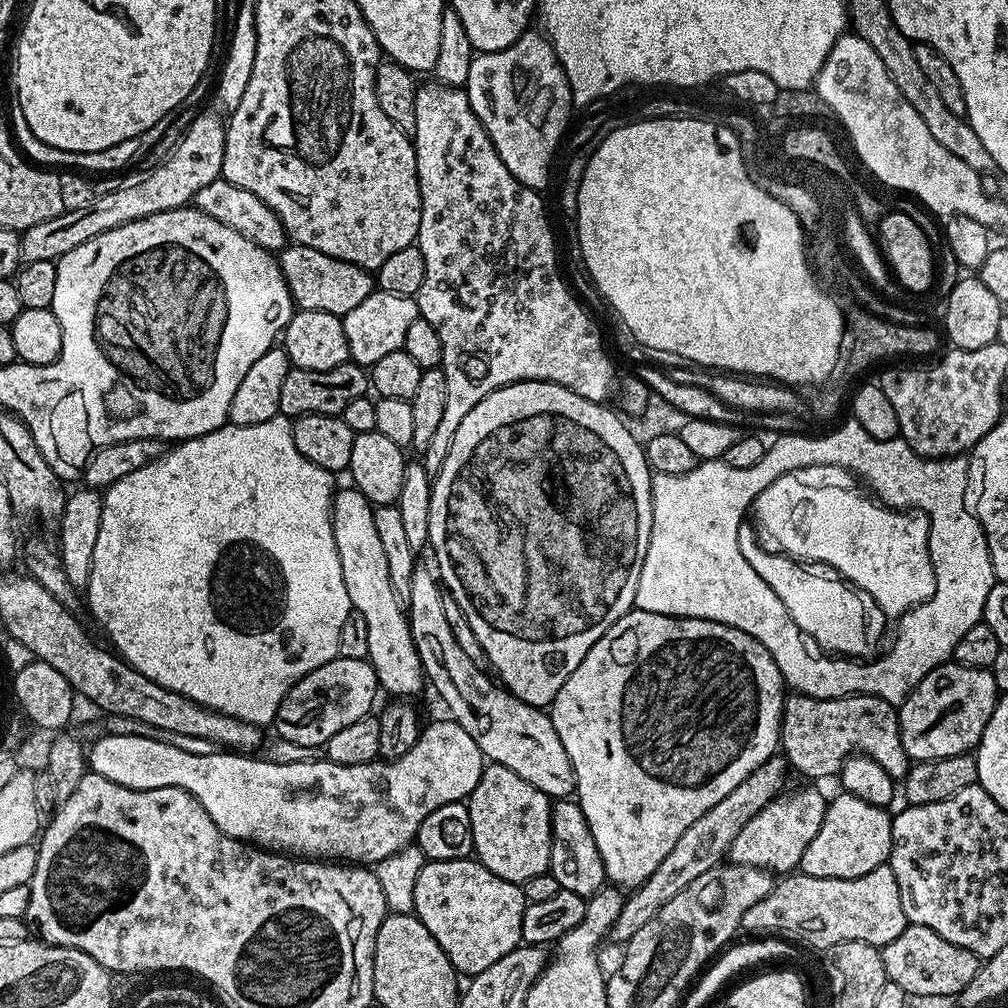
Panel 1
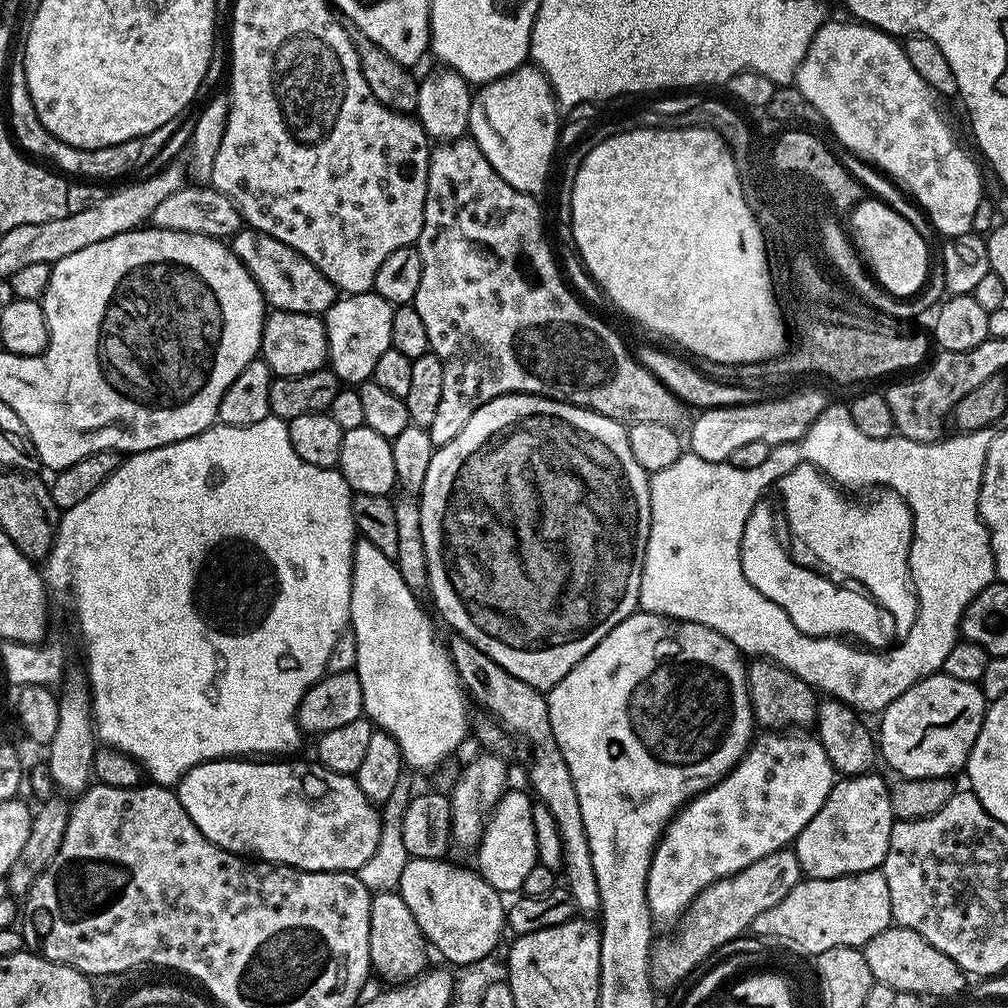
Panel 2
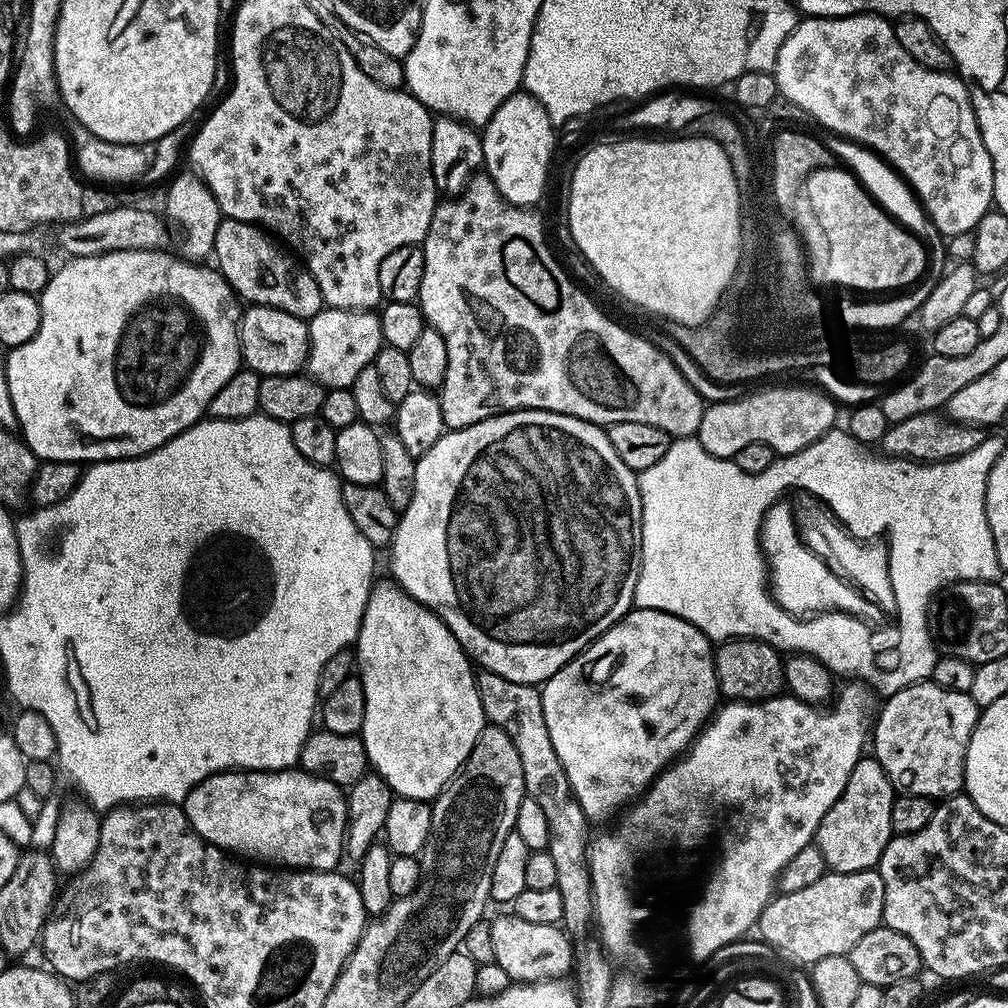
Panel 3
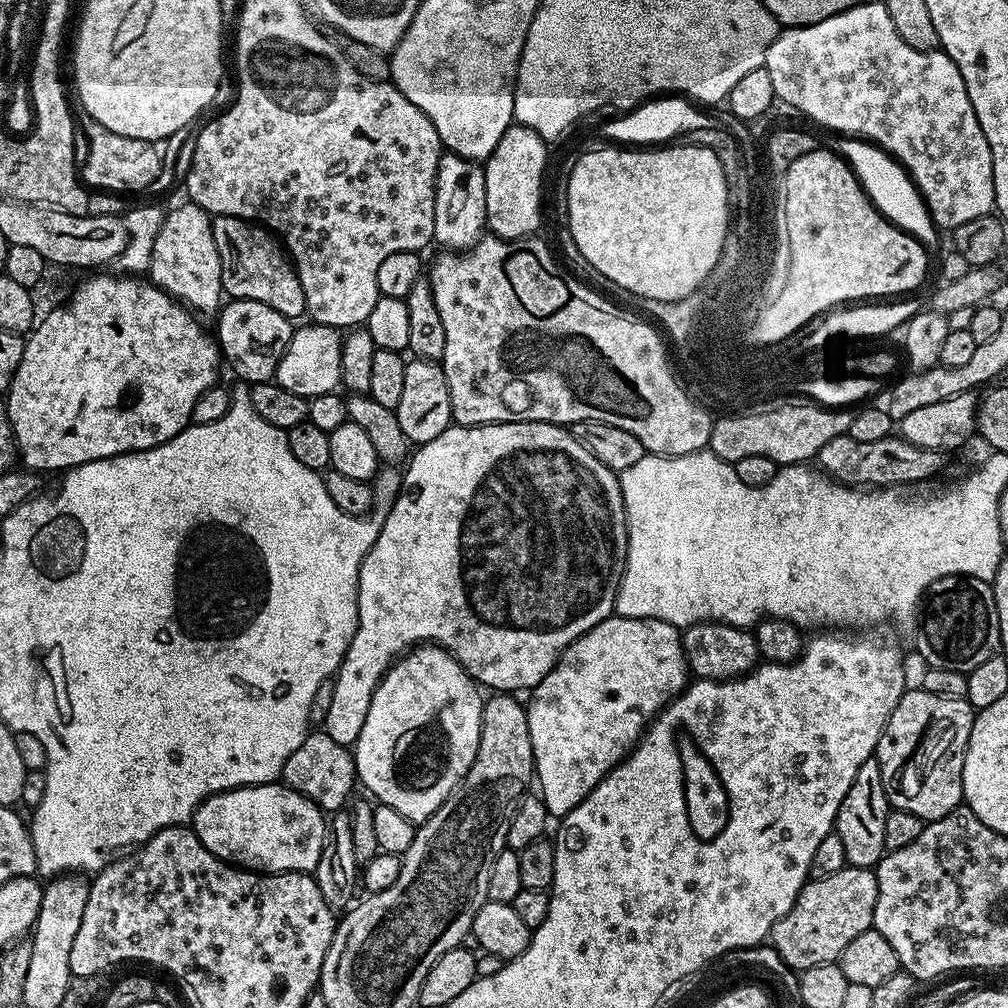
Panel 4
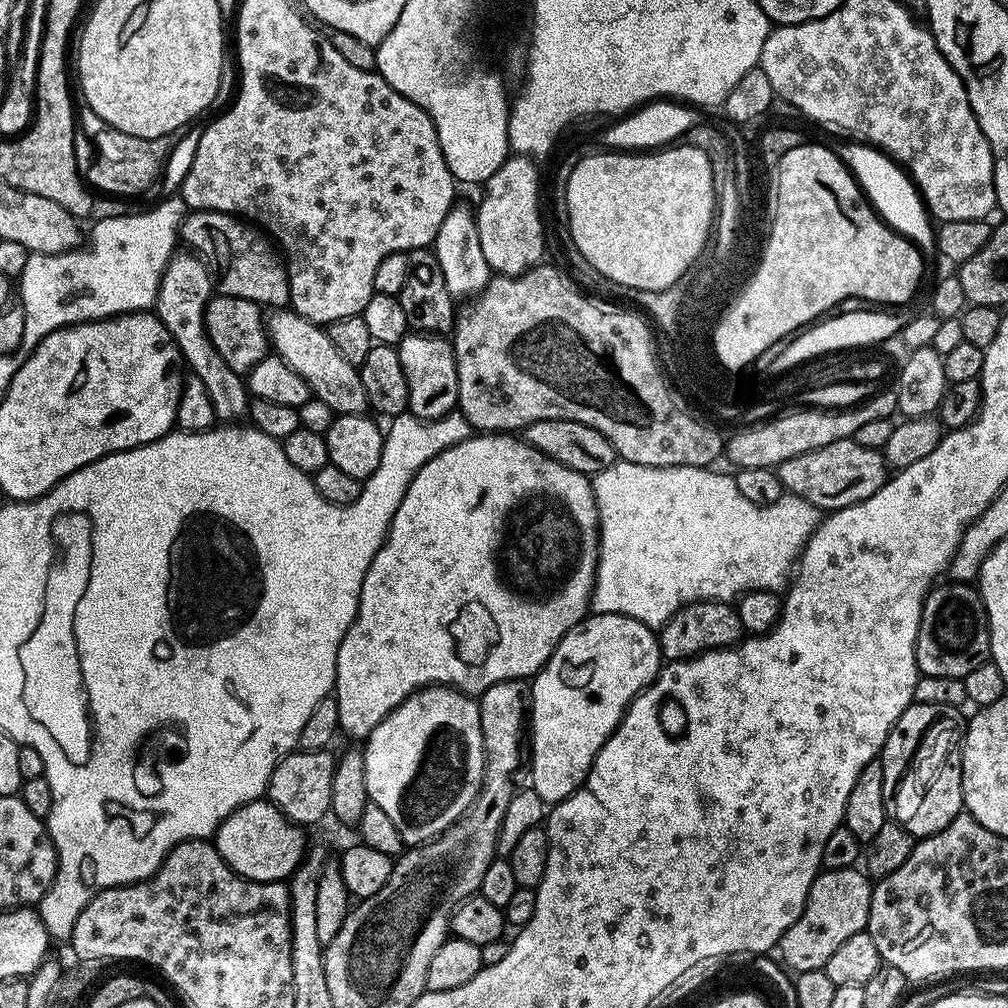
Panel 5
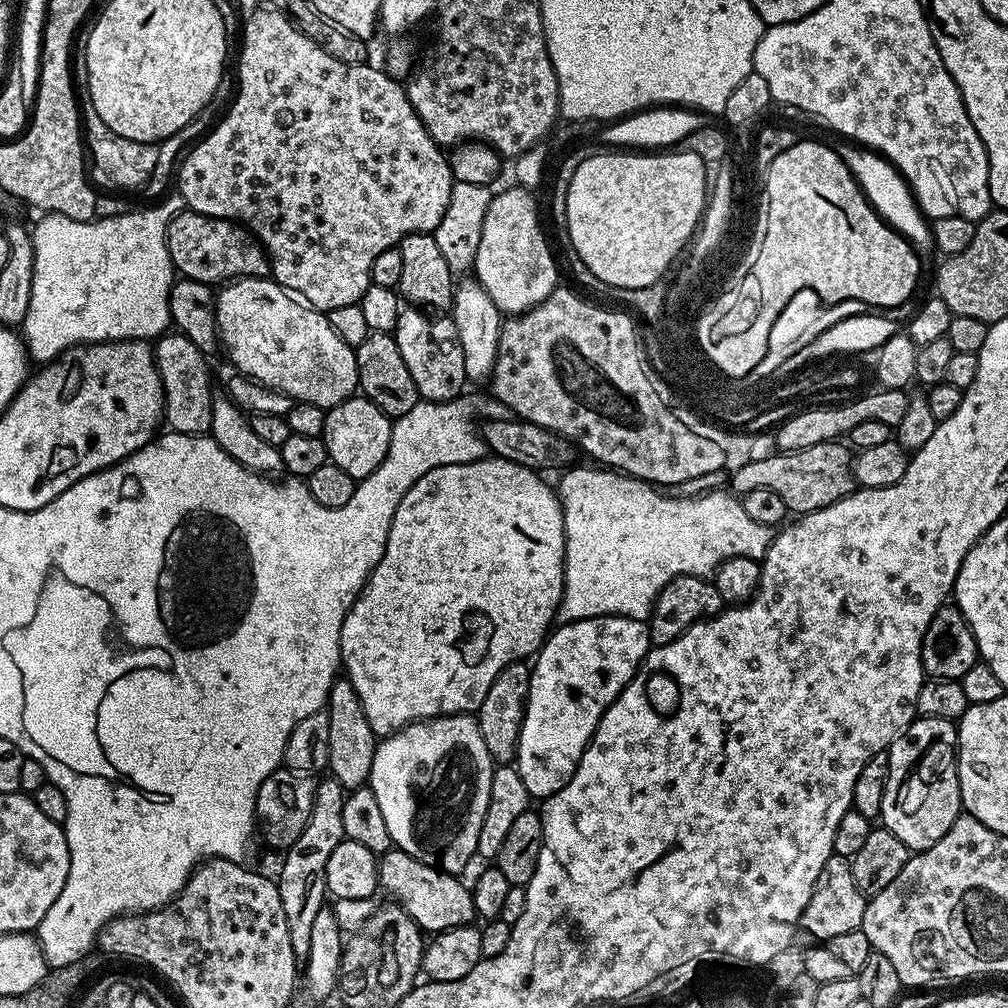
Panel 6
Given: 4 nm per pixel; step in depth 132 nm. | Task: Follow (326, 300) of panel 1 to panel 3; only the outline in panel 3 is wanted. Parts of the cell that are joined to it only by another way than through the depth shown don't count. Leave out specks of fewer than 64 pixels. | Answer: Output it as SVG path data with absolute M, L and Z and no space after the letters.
M221 219L212 251L220 275L237 297L249 305L261 304L286 310L286 314L294 314L294 318L305 322L315 318L326 307L318 282L314 282L303 263L293 259L265 229L257 225Z

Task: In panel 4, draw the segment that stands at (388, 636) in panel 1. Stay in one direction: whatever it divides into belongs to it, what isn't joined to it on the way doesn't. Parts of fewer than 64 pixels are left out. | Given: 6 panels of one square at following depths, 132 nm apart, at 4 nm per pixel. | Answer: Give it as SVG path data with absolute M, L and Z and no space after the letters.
M431 642L413 647L404 653L391 668L385 672L380 684L374 690L374 698L370 702L370 710L366 710L366 722L362 726L362 734L358 734L354 745L354 755L356 758L356 775L361 785L365 784L370 791L377 797L379 803L390 806L402 814L402 818L413 822L423 822L439 810L442 802L458 785L470 770L470 766L476 761L478 746L480 745L480 723L482 722L482 710L484 709L484 700L480 696L481 689L475 680L469 676L461 664L445 648L439 647Z

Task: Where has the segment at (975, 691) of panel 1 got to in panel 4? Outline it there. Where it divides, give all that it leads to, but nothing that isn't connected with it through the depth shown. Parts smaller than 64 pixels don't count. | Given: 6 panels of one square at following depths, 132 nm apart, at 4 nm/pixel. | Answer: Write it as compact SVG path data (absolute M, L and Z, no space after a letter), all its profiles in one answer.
M923 690L905 691L880 735L874 759L882 770L889 805L931 822L961 807L964 798L964 755L974 719L967 699L955 700Z

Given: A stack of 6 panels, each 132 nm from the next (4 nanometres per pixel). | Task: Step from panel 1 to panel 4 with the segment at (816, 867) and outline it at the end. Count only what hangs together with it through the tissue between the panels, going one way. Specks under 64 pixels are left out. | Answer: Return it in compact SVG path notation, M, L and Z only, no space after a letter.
M874 758L862 762L858 774L854 774L854 782L846 798L842 798L842 806L838 806L834 825L834 835L842 840L842 847L846 850L846 858L851 867L875 869L880 863L880 857L885 851L884 831L889 811L879 762Z

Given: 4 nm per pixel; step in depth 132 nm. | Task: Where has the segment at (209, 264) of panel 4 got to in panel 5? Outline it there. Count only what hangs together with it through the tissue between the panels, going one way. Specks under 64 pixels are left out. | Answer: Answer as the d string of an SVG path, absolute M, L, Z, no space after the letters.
M180 250L173 253L163 272L154 311L174 337L181 359L189 371L202 379L206 392L210 394L217 419L229 424L241 421L247 415L250 393L243 375L226 365L206 334L205 308L213 294L214 282L207 264L195 253Z

